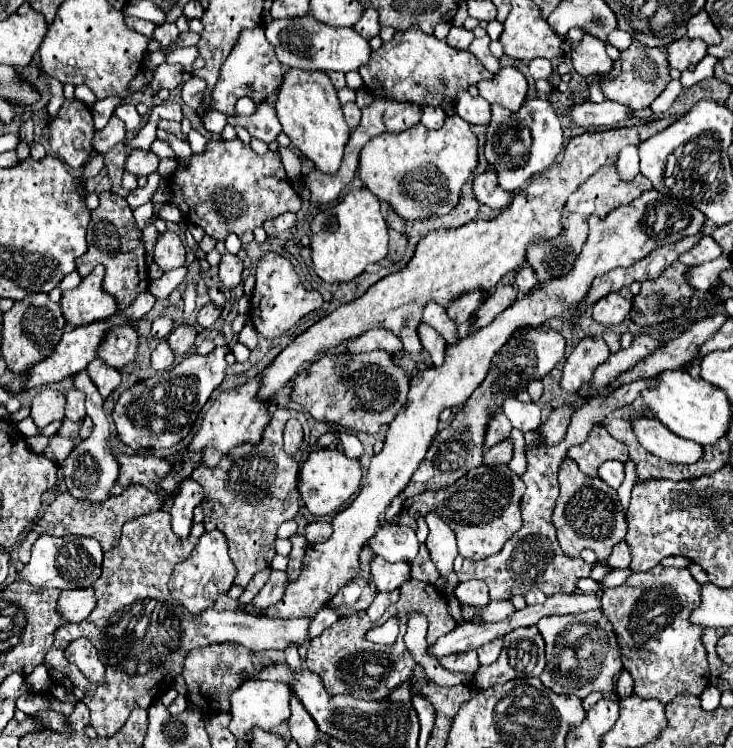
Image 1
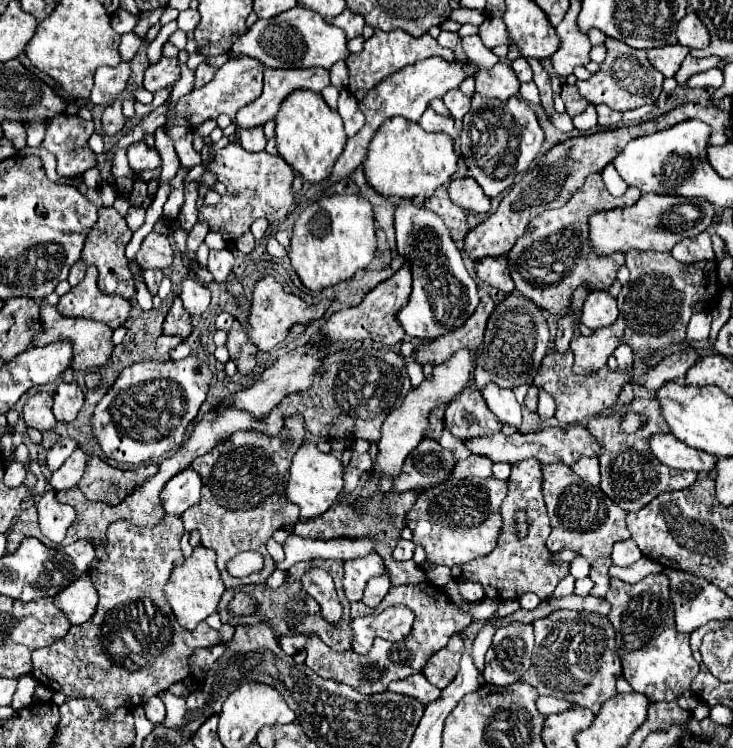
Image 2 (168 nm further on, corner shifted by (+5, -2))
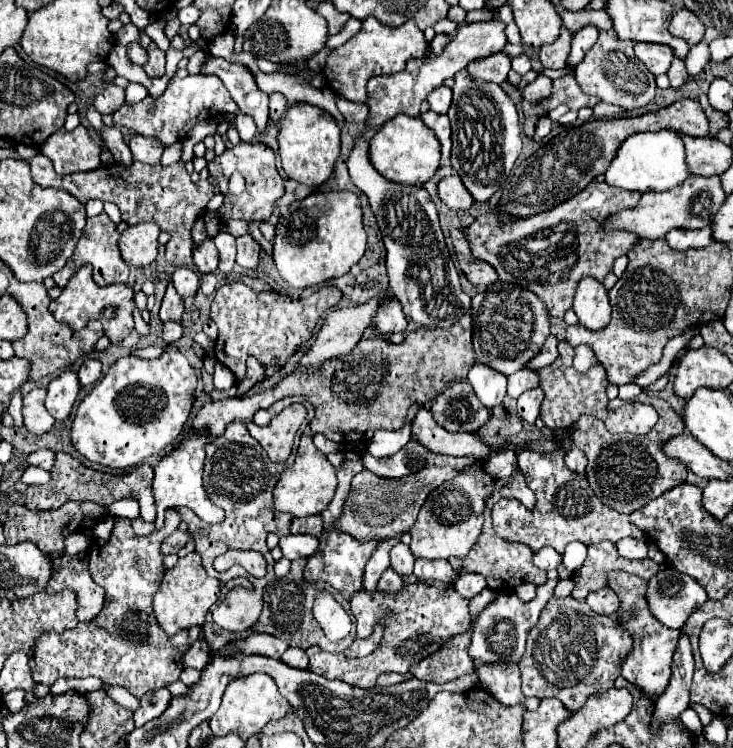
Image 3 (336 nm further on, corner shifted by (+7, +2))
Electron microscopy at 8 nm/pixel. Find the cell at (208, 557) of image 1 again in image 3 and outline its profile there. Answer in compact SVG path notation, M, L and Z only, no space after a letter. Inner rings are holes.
M189 552L187 556L179 558L179 562L167 570L155 600L153 600L153 614L161 626L161 630L169 636L177 634L179 630L187 630L191 626L201 626L205 622L205 614L209 612L209 608L217 602L221 592L221 582L217 578L207 576L203 564L201 564L201 556L197 552Z

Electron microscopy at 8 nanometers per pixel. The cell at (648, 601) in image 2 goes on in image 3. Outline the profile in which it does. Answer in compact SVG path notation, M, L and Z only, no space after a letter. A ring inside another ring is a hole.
M611 572L607 586L613 588L617 592L619 600L621 600L617 620L633 636L633 650L623 662L621 676L629 684L639 688L645 696L659 696L665 690L665 686L669 684L671 660L673 660L673 652L675 652L675 646L677 646L677 640L679 640L681 632L671 630L671 628L663 626L657 618L653 618L653 614L649 612L647 602L645 602L645 588L647 588L645 580L633 576L633 574L625 574L625 572Z

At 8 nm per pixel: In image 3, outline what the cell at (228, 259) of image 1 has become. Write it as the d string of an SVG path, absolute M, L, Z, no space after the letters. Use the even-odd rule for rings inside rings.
M207 238L199 244L197 242L193 244L193 262L201 274L209 274L209 272L217 270L219 254L217 254L217 248L211 238Z

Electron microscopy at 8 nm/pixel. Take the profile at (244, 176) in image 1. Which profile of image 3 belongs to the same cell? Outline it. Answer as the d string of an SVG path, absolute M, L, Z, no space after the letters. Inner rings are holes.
M239 142L237 146L227 148L221 156L215 156L209 162L207 168L209 168L211 174L215 174L217 184L221 186L221 194L225 196L225 202L219 208L221 222L227 222L227 220L249 220L249 222L269 220L269 216L273 214L273 204L285 194L283 178L279 176L277 168L275 168L275 154L263 142L249 142L249 144L247 142ZM233 172L241 172L243 178L245 178L243 196L233 196L227 190L227 182L229 182L229 176Z

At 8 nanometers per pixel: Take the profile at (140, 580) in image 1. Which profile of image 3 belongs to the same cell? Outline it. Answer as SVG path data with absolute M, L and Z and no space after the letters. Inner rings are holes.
M167 510L165 512L165 526L159 532L153 532L149 536L137 536L131 528L131 520L127 518L115 518L115 528L109 536L109 540L97 540L91 548L91 560L89 560L89 572L93 580L105 588L105 608L101 614L91 620L89 624L79 624L73 630L67 632L45 632L33 648L29 650L29 666L31 666L31 676L35 682L51 686L57 678L87 678L87 676L97 676L101 678L107 686L123 686L127 688L133 696L141 698L149 690L159 690L167 688L169 684L179 680L179 674L183 670L181 658L187 652L187 630L179 632L177 636L167 636L163 630L157 626L157 620L153 616L153 596L159 590L161 578L165 576L163 568L163 556L159 552L161 542L177 530L181 522L181 516L177 510Z

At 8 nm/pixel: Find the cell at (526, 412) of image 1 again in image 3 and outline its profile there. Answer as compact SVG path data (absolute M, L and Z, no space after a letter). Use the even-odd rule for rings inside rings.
M475 362L469 368L467 380L473 386L477 398L487 408L493 408L493 406L497 406L497 404L503 402L503 396L507 392L507 376L505 374L493 370L491 366L485 366L481 362Z

